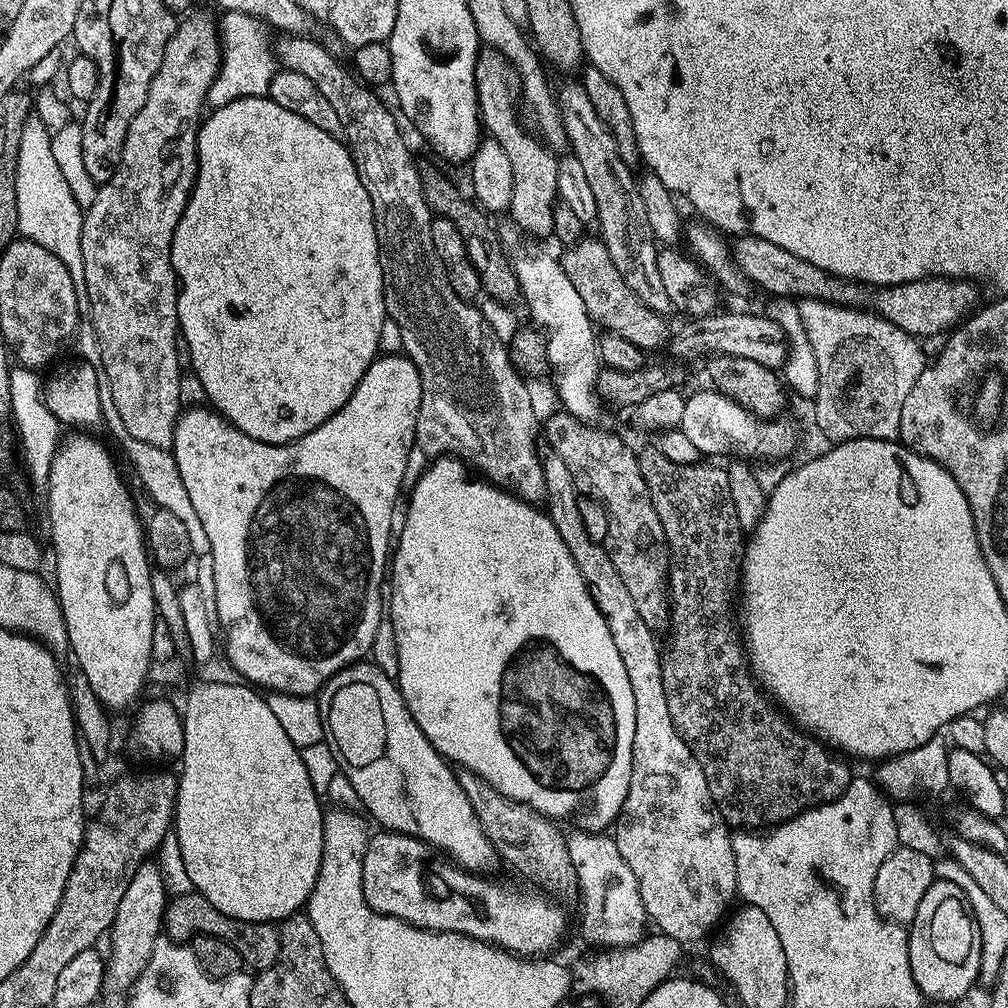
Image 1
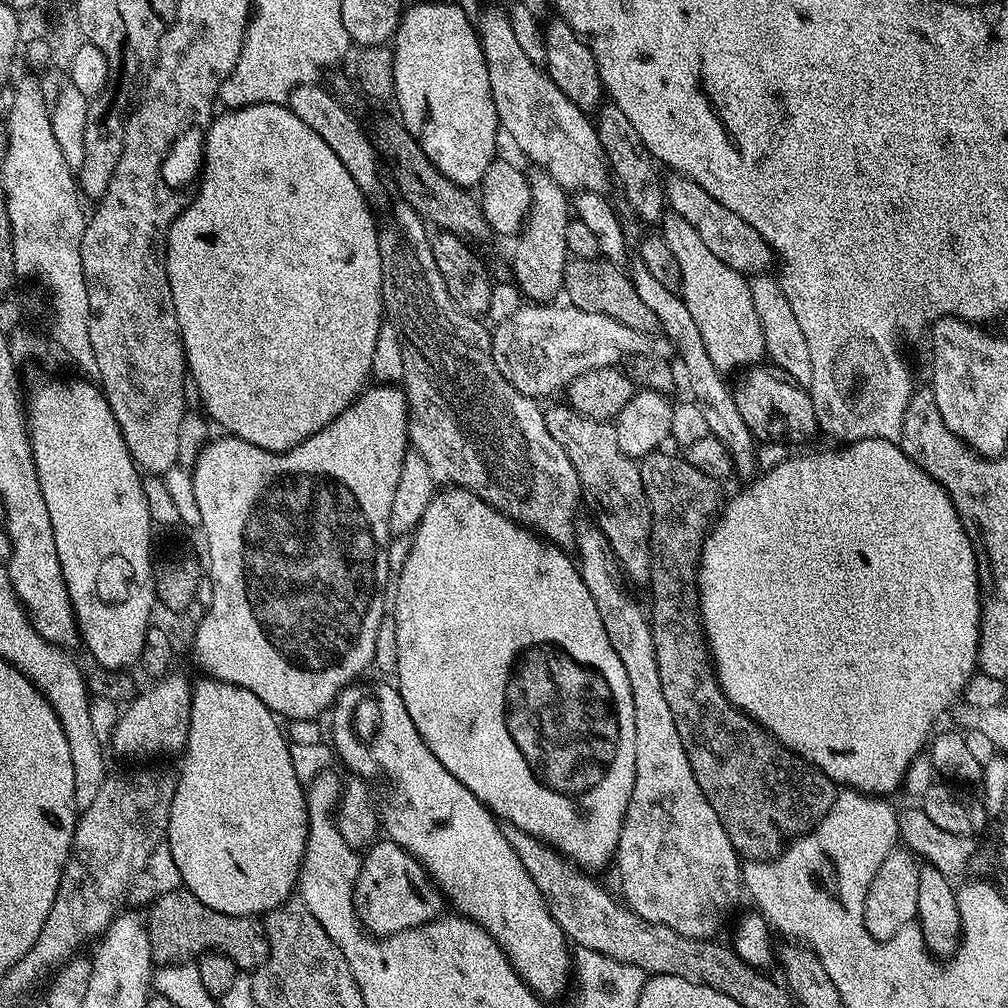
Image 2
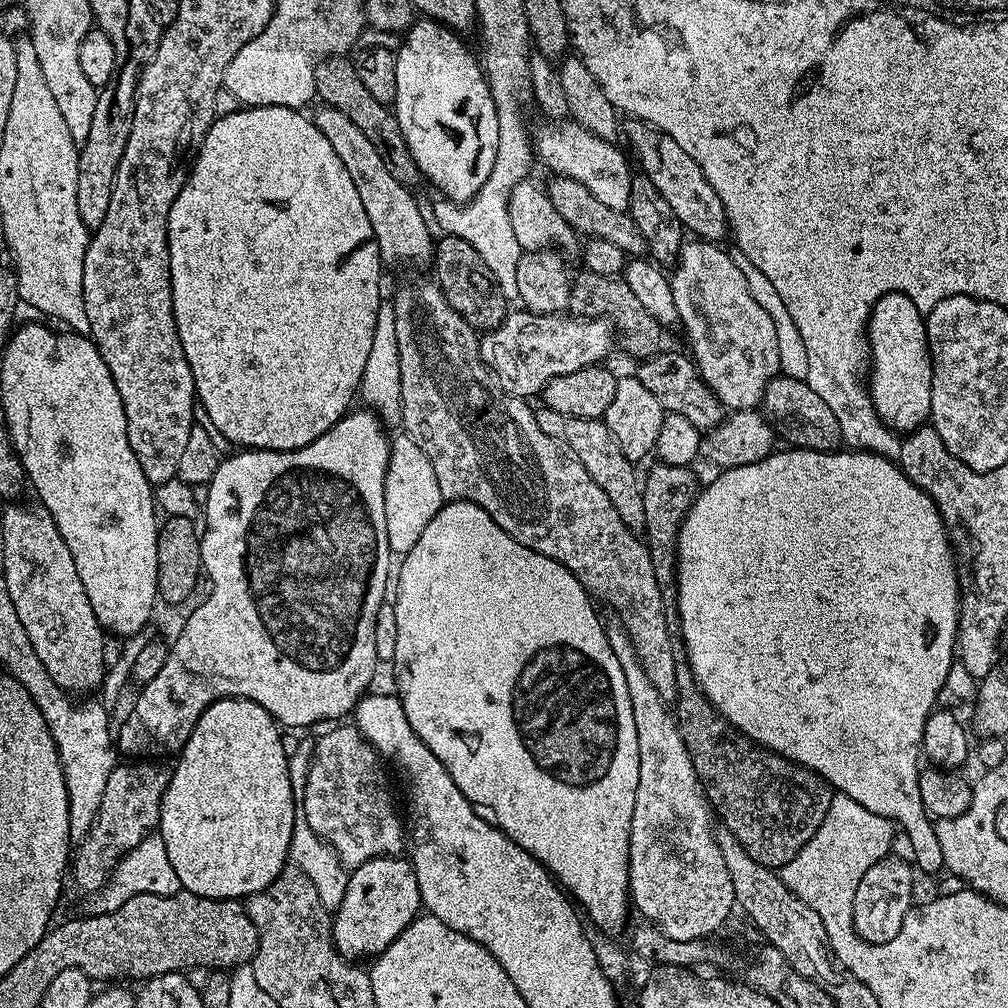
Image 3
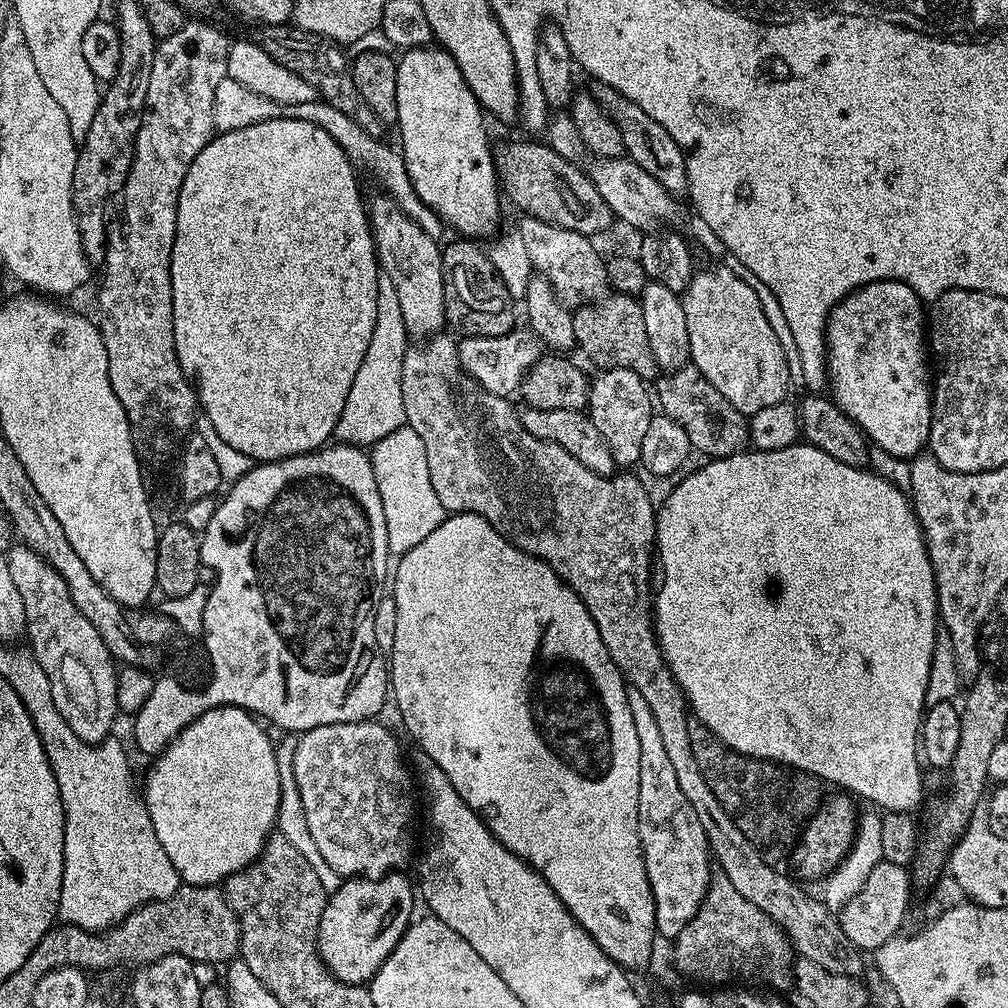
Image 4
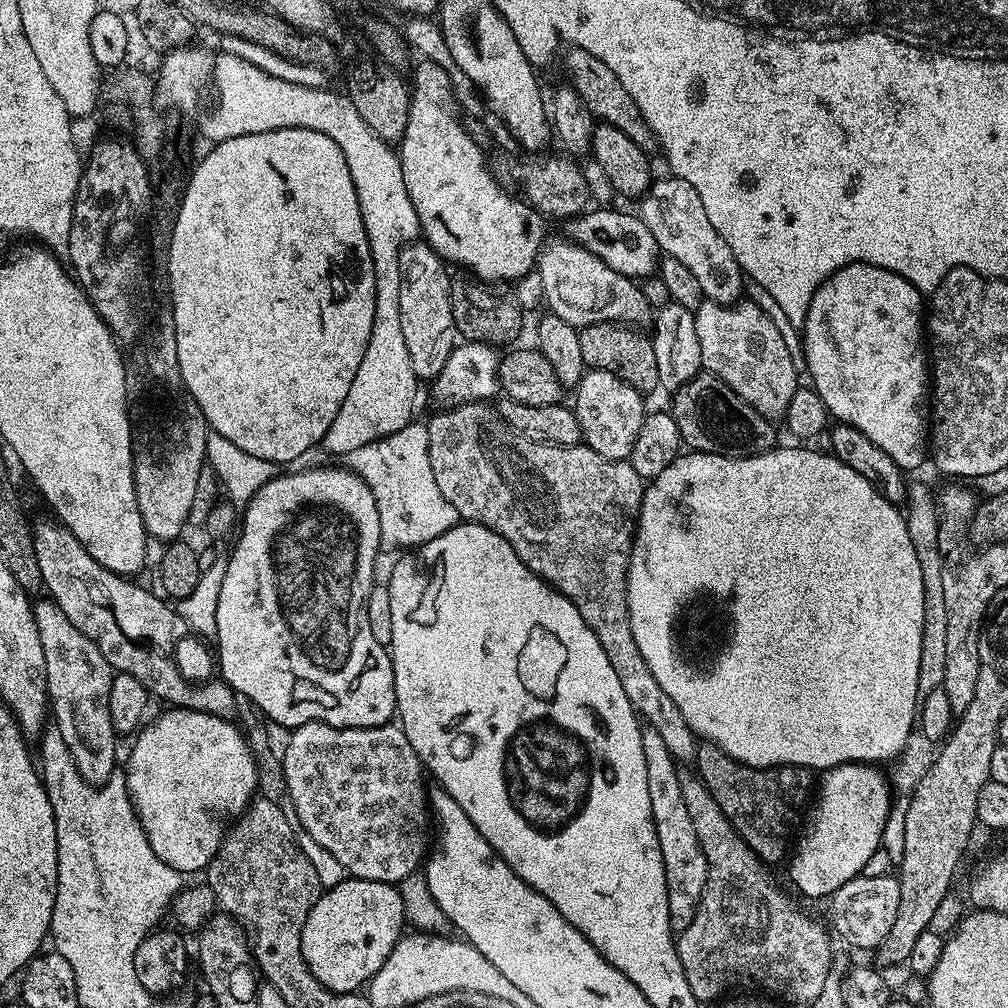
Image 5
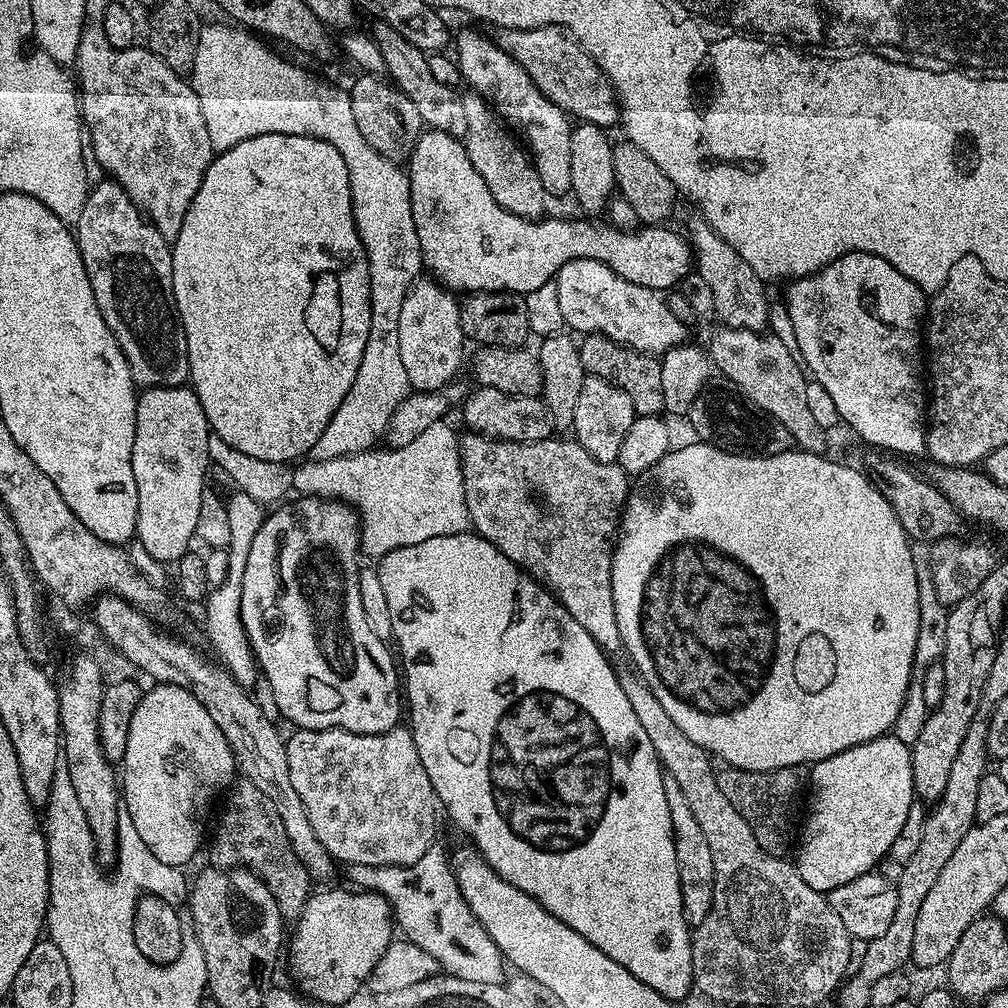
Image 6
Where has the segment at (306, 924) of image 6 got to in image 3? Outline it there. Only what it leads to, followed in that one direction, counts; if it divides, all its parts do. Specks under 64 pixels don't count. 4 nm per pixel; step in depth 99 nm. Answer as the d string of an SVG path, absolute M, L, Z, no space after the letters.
M397 855L362 862L351 869L346 894L334 909L332 942L349 961L359 961L359 956L375 958L403 934L421 908L418 878L407 859Z

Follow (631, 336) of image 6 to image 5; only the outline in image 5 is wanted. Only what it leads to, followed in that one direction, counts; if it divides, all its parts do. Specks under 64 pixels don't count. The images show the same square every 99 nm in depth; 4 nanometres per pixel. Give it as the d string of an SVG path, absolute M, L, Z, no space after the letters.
M567 238L545 243L538 261L538 275L542 278L544 287L543 303L548 304L547 311L570 323L577 330L591 324L610 324L623 322L629 326L644 326L648 320L650 307L647 298L643 296L641 285L631 276L618 274L618 270L610 270L602 258L590 254L580 244L574 244Z

